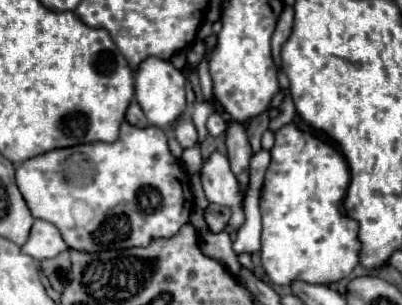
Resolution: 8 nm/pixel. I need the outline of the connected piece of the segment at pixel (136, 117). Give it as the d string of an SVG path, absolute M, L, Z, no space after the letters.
M131 101L127 113L125 113L125 119L131 123L131 125L137 125L137 127L147 127L147 119L139 107L137 101Z

